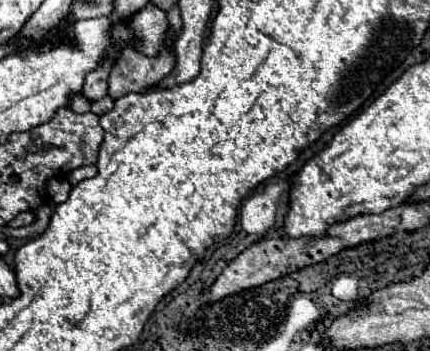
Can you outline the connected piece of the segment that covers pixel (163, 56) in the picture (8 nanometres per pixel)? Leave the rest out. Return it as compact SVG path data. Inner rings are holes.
M163 45L159 57L145 57L135 49L123 49L119 61L109 73L109 97L117 99L125 93L145 93L171 73L175 65L173 51Z

